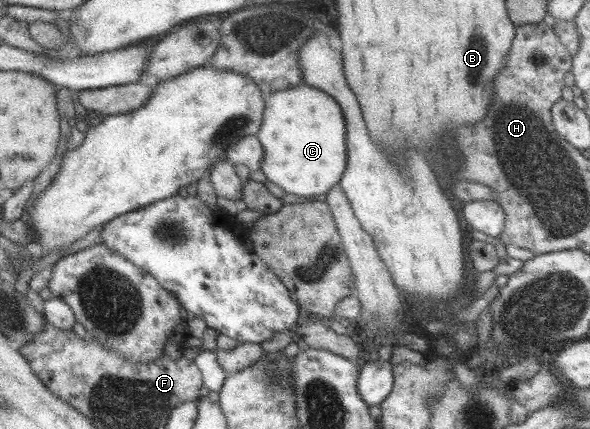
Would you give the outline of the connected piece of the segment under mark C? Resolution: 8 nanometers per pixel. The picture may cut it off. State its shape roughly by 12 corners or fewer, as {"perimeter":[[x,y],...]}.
{"perimeter":[[301,84],[264,96],[259,170],[322,197],[346,165],[345,119]]}

